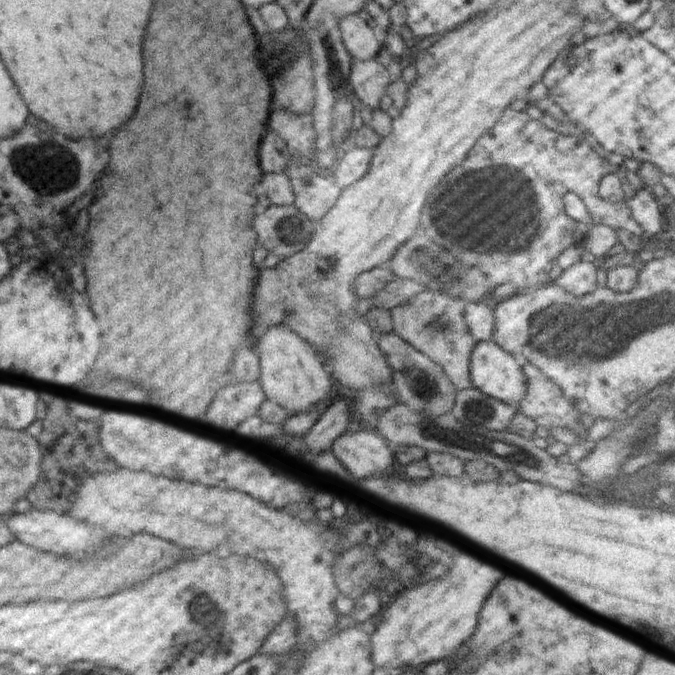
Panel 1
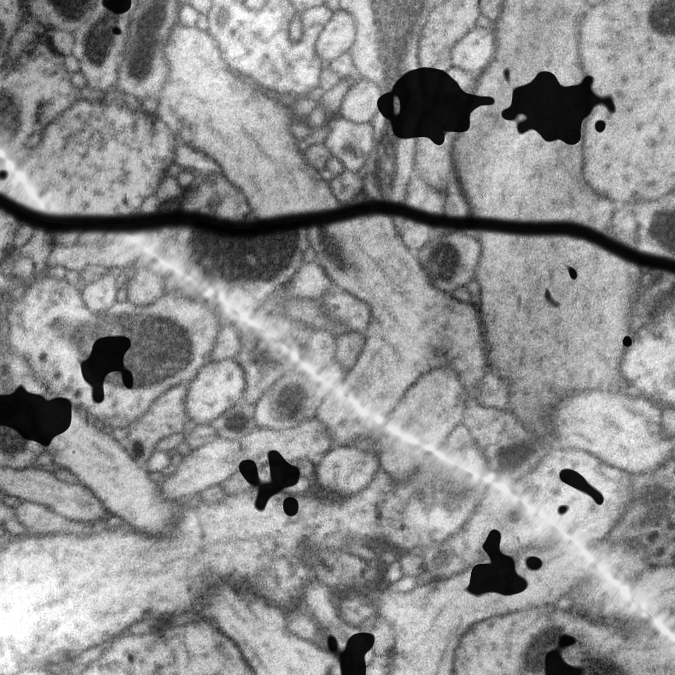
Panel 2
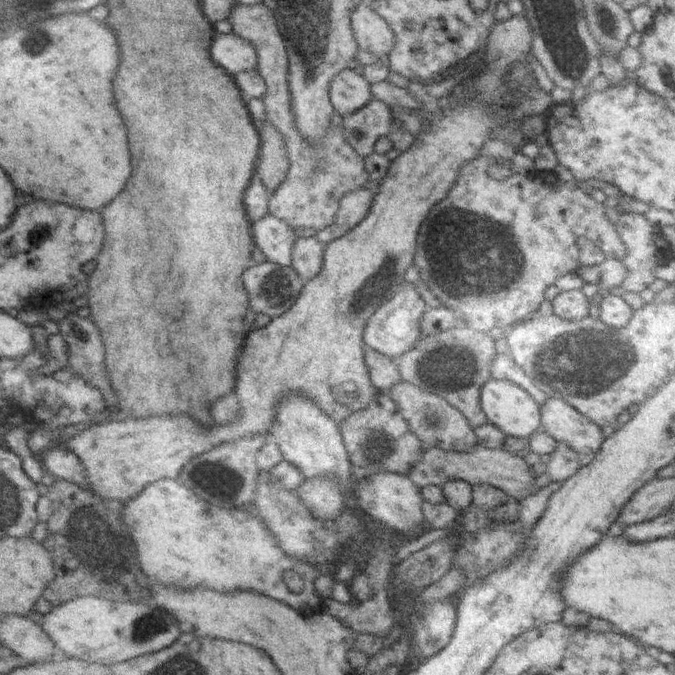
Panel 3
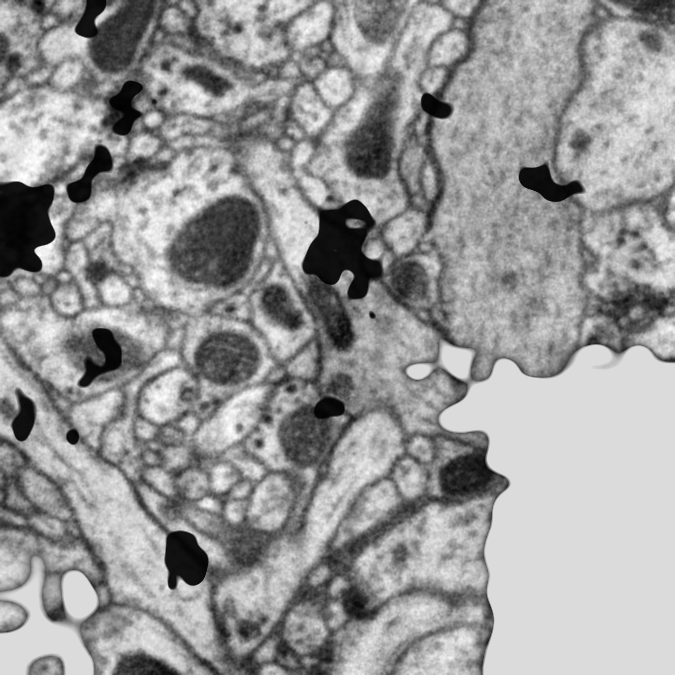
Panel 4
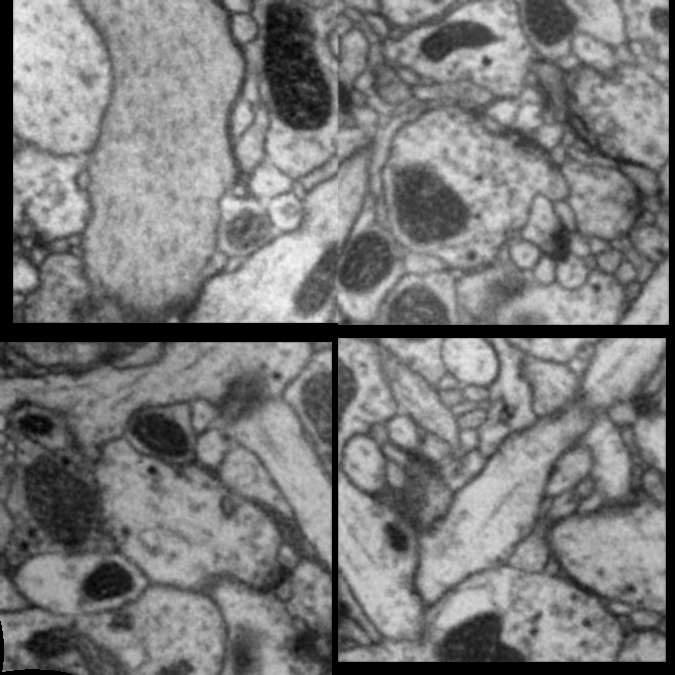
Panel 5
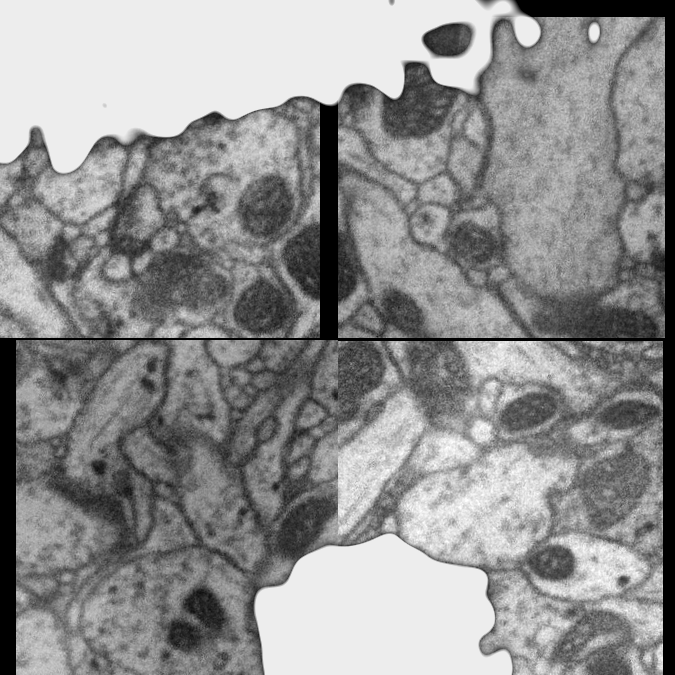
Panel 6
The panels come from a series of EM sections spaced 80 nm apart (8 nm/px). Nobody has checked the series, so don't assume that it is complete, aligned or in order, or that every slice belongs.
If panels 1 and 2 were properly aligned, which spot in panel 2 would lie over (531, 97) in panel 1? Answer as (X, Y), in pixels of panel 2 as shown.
(195, 164)

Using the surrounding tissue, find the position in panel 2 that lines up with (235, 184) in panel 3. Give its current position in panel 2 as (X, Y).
(478, 190)

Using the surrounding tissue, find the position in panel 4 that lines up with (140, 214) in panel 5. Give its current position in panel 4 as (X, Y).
(523, 274)

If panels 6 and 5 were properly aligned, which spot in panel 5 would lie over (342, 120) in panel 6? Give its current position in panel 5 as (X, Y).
(358, 118)

